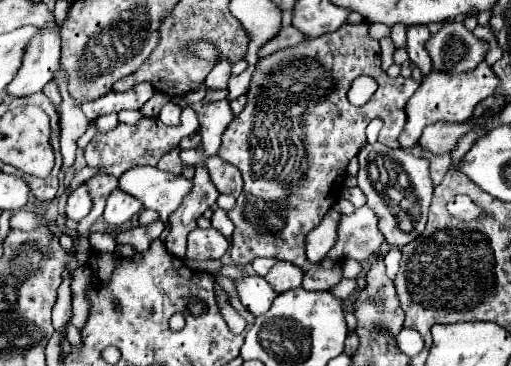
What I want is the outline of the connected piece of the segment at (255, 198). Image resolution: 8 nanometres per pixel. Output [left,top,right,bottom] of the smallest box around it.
[219,22,419,291]

